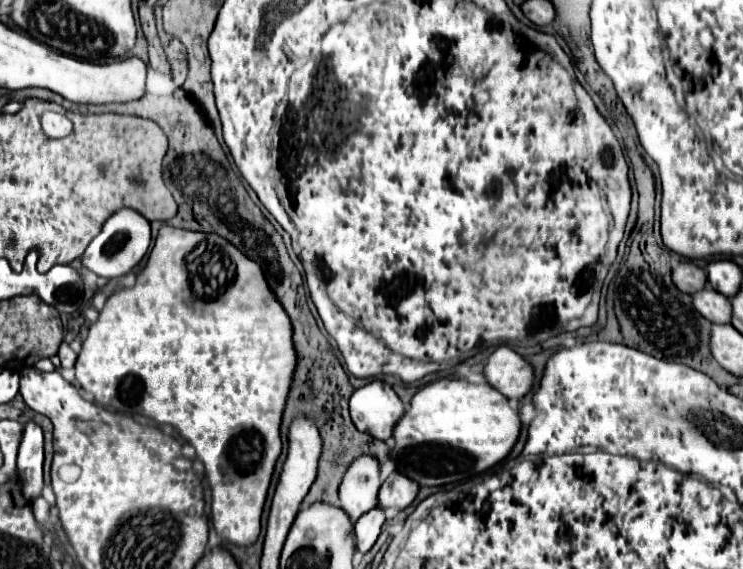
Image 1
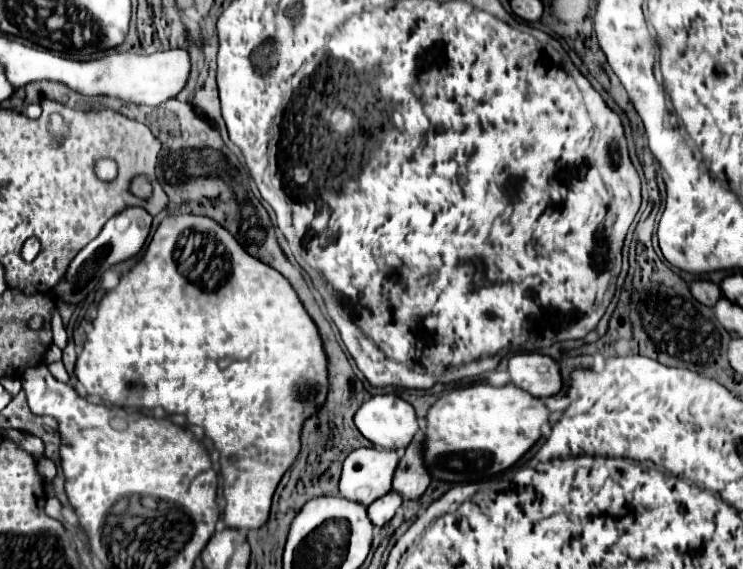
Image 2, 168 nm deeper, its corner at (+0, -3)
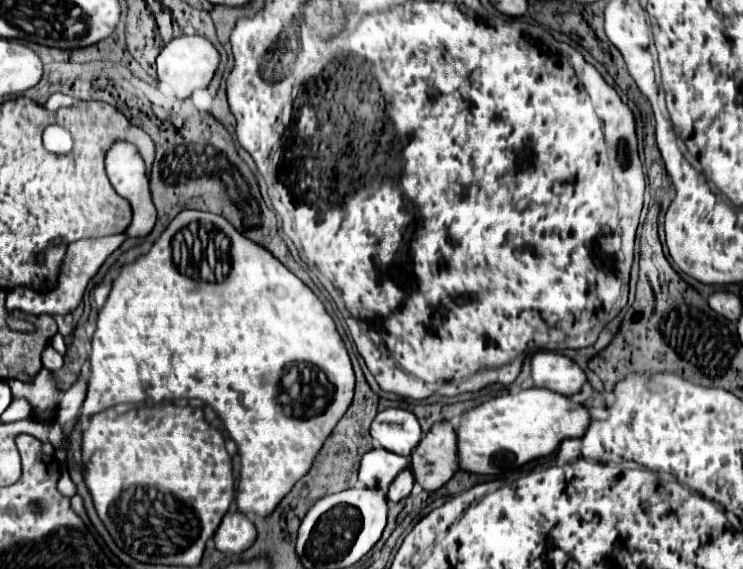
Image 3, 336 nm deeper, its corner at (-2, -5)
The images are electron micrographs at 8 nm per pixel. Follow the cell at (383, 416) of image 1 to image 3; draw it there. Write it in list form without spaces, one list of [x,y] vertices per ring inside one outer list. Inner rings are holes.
[[[389,407],[375,415],[371,429],[371,437],[383,449],[409,457],[411,451],[421,441],[421,425],[417,417],[401,407]]]

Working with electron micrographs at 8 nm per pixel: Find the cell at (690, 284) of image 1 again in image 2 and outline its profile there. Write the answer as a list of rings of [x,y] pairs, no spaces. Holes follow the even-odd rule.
[[[695,281],[691,285],[691,293],[695,299],[699,299],[699,303],[703,303],[707,307],[713,307],[723,297],[721,287],[711,281]]]

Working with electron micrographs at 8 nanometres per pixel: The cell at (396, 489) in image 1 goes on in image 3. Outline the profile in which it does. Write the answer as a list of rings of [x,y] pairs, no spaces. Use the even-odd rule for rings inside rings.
[[[437,423],[411,453],[415,483],[425,491],[437,491],[457,471],[457,441],[451,423]]]

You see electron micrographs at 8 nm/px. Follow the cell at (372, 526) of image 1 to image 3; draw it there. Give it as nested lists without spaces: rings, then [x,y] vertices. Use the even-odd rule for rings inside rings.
[[[405,469],[391,483],[391,487],[387,491],[387,501],[399,503],[401,499],[405,499],[411,493],[411,489],[413,489],[413,475],[411,475],[411,469]]]

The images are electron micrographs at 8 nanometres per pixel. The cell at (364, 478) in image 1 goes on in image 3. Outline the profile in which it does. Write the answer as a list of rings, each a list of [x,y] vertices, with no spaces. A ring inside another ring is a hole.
[[[381,447],[367,451],[361,457],[359,465],[359,483],[367,489],[381,489],[387,491],[391,481],[407,469],[409,459],[403,455],[395,455],[391,451],[385,451]]]

